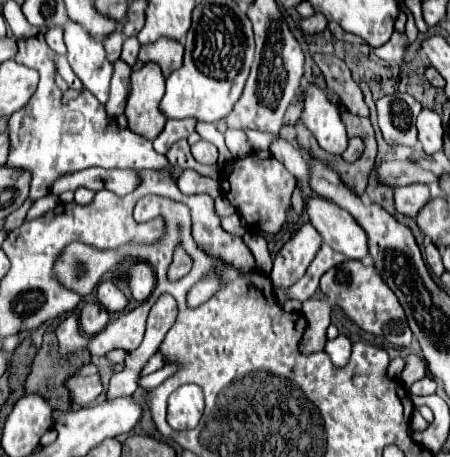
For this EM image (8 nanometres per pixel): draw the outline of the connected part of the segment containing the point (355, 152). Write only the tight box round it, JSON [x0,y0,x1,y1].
[341,137,365,163]

